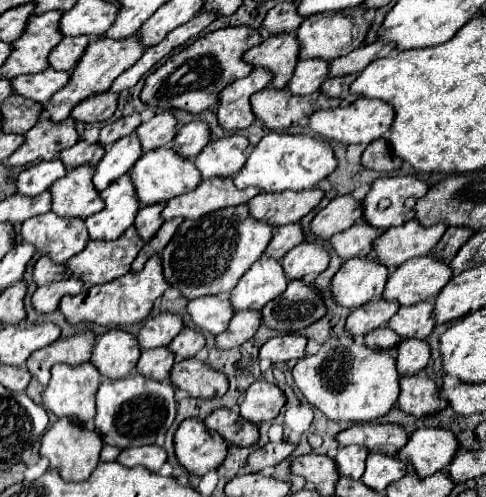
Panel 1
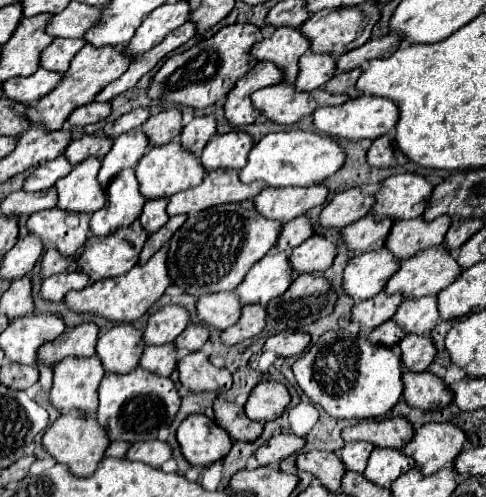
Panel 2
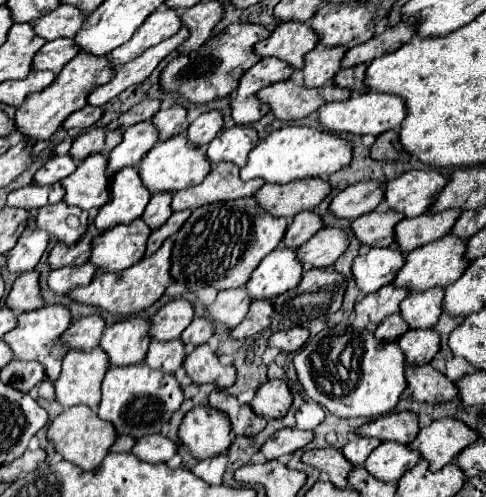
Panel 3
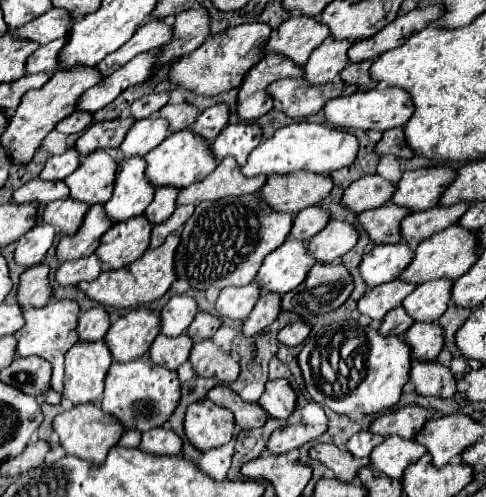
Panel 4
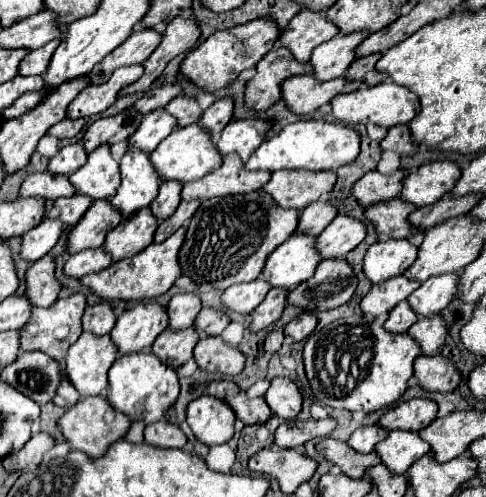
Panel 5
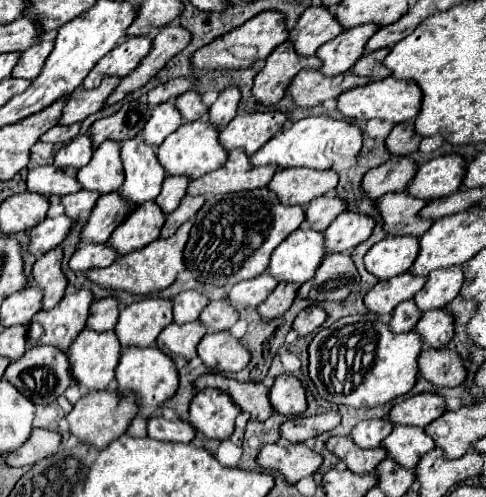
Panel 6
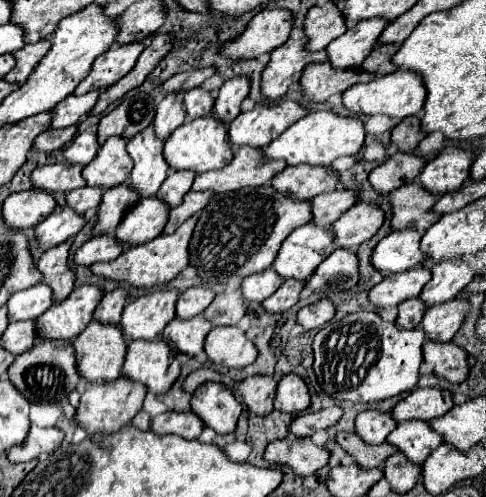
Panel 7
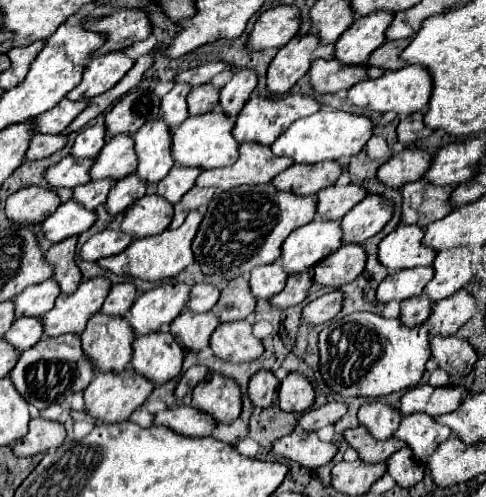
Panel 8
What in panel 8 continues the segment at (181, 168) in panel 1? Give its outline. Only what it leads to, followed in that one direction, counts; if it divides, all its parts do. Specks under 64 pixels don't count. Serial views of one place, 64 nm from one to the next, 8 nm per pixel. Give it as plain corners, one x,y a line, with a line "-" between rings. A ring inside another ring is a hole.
208,112
200,116
188,116
184,124
180,124
172,132
172,160
178,166
194,166
202,170
210,168
220,168
220,166
230,166
238,158
238,142
232,136
232,126
234,122
224,116
222,112

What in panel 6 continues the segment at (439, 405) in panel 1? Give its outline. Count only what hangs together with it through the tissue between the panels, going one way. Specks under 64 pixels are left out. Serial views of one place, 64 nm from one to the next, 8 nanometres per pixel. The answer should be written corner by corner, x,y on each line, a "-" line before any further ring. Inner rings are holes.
422,348
418,358
418,370
424,380
438,388
460,386
466,378
466,370
456,352
450,350
432,350

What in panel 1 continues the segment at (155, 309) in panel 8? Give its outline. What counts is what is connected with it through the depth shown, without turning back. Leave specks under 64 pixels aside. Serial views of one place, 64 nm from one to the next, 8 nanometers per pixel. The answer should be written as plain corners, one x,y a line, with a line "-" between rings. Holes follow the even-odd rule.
124,330
106,332
92,352
92,364
100,376
108,380
122,380
132,374
140,358
140,346
136,338

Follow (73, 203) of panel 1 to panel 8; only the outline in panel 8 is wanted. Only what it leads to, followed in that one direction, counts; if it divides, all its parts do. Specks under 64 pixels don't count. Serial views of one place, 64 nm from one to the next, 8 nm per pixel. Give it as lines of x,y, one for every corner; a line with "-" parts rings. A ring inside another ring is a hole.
118,134
100,150
100,156
90,168
90,180
122,180
134,172
136,164
138,158
134,154
134,138

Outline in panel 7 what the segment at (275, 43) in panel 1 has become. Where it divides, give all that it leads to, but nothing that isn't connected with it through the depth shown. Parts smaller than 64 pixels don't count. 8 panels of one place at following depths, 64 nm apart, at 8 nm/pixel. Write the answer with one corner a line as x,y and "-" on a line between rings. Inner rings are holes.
326,2
324,6
312,6
304,18
304,36
306,50
318,52
324,50
334,38
338,38
346,30
346,22
342,12
334,2

